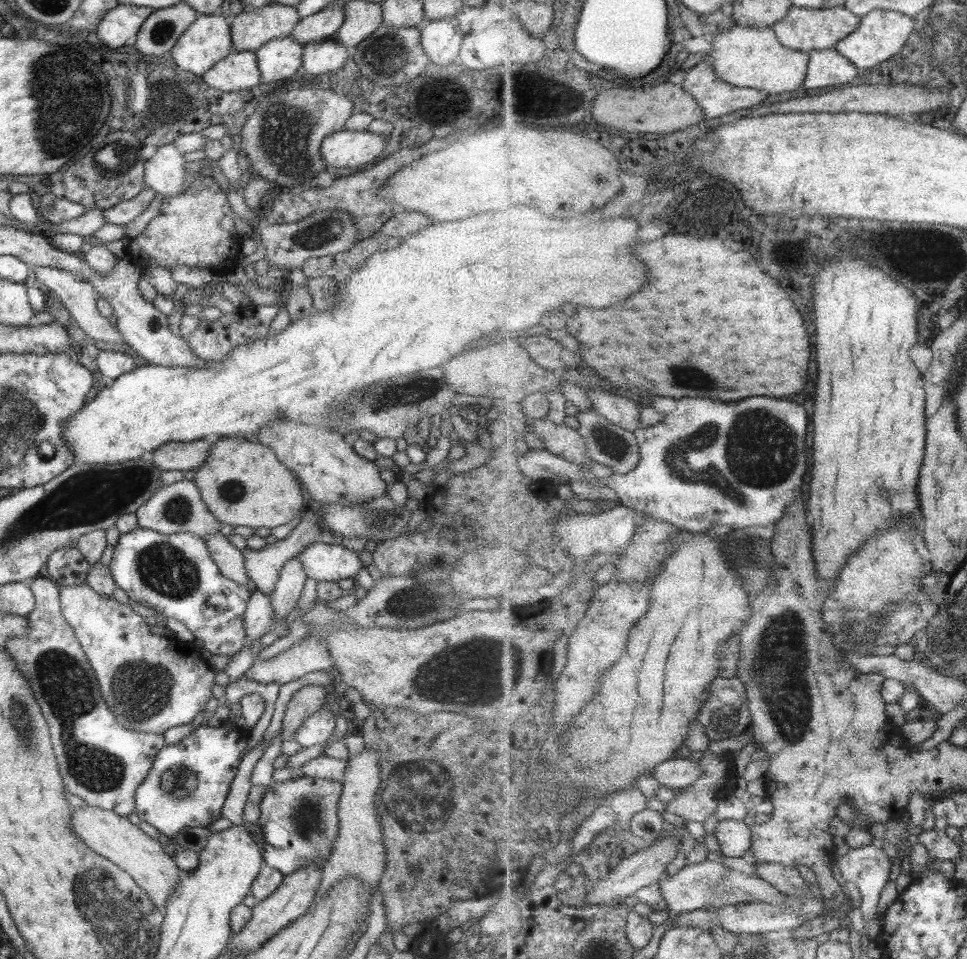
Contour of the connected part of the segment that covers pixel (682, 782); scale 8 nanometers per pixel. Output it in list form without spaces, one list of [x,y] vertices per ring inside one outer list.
[[[688,758],[667,760],[654,770],[653,776],[661,785],[673,790],[691,786],[700,776],[703,769],[698,762]]]

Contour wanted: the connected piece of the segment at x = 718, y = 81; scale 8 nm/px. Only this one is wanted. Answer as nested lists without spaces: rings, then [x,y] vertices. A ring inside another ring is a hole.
[[[710,61],[700,62],[686,71],[682,82],[703,107],[704,118],[714,119],[731,113],[747,113],[751,106],[767,100],[765,91],[756,88],[735,86],[717,75]]]

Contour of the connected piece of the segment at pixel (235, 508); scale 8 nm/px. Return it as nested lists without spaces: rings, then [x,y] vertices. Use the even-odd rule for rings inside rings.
[[[243,437],[220,438],[210,446],[203,466],[195,472],[193,484],[197,488],[207,511],[221,524],[249,526],[249,528],[275,528],[291,522],[308,505],[301,485],[294,474],[281,464],[268,446]]]

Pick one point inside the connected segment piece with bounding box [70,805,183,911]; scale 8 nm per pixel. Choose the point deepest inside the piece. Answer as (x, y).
(113, 837)

